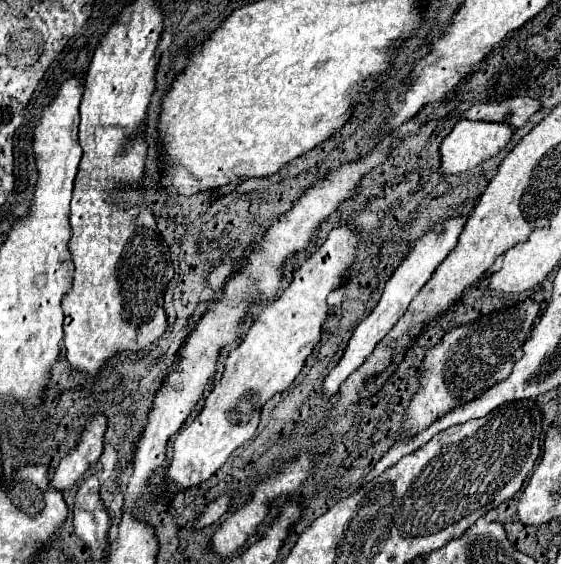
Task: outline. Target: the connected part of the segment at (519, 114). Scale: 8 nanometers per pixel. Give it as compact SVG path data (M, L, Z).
M510 97L506 101L494 103L476 103L460 115L468 121L490 121L490 123L508 123L510 127L522 127L530 115L540 109L540 101L530 97Z

